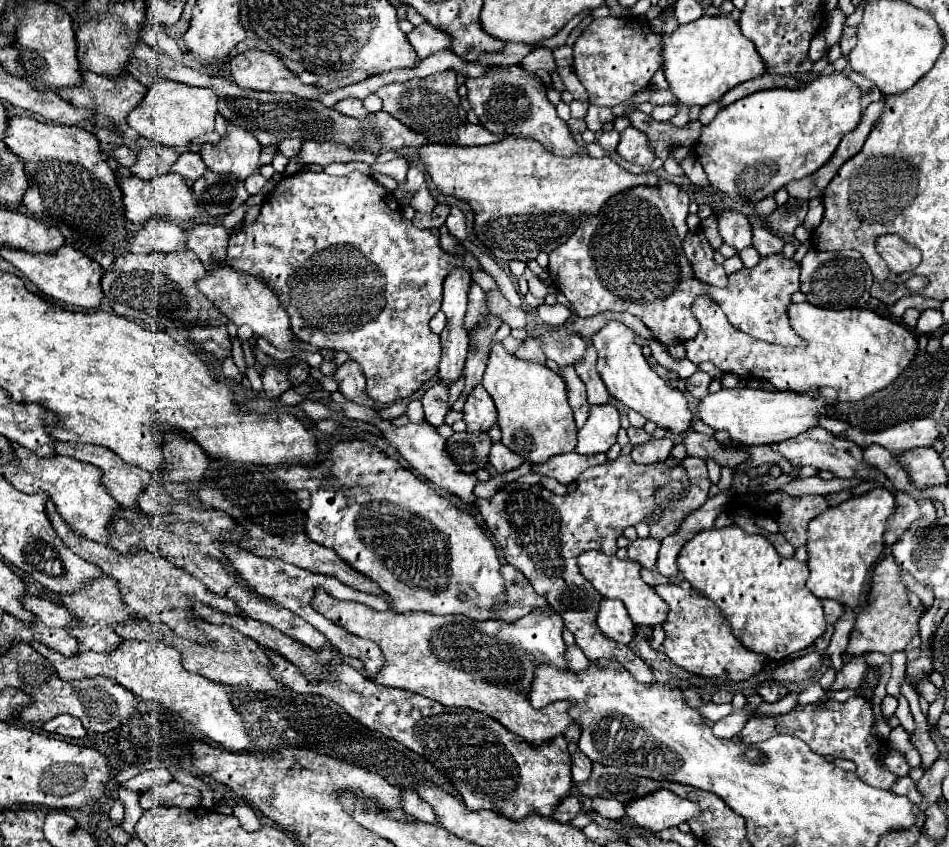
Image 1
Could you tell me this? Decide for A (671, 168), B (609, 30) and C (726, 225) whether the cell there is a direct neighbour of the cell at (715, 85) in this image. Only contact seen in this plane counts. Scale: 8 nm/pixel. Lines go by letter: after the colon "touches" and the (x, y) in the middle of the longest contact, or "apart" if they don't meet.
A: apart
B: touches (661, 51)
C: apart

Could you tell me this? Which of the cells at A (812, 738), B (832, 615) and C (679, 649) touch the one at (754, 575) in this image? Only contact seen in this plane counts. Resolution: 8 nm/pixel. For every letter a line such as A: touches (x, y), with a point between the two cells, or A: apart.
A: apart
B: touches (823, 612)
C: touches (728, 621)

